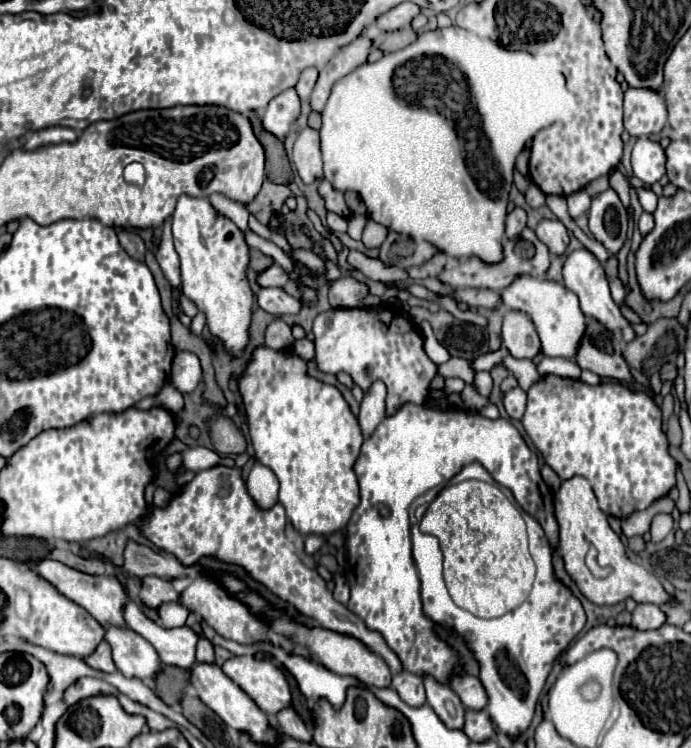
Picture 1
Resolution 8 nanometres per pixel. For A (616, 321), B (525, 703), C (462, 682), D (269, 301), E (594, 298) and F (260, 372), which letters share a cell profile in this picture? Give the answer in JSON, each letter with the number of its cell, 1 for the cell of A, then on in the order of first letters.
{"A":1,"B":2,"C":3,"D":4,"E":1,"F":5}

